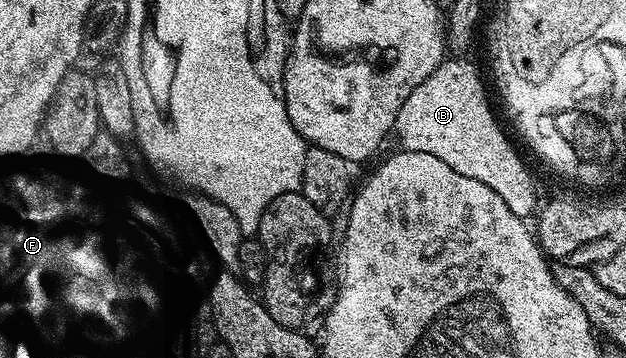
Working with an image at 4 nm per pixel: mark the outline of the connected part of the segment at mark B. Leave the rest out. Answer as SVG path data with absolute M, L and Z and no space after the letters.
M442 61L440 67L420 83L404 99L393 132L405 151L424 151L424 155L436 155L436 159L448 163L452 171L468 175L468 179L480 179L488 183L504 203L508 203L512 215L523 219L539 208L540 193L534 189L534 177L526 170L520 154L506 138L504 130L494 118L482 73L470 61Z

